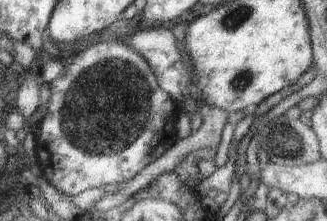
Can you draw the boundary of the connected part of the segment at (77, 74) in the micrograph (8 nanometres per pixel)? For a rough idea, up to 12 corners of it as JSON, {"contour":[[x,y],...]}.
{"contour":[[117,40],[61,60],[35,134],[69,198],[175,142],[177,107]]}

